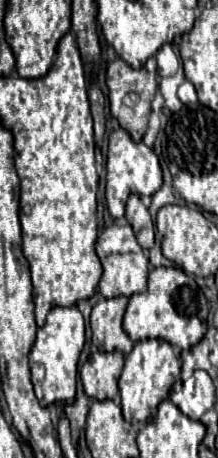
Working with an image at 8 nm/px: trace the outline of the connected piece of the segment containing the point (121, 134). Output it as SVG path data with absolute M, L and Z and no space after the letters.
M123 127L111 131L107 151L107 209L111 217L121 219L125 215L125 203L131 193L153 195L161 183L161 165L155 151L145 143L135 143Z

